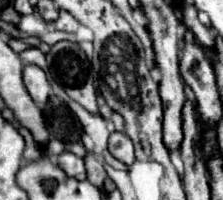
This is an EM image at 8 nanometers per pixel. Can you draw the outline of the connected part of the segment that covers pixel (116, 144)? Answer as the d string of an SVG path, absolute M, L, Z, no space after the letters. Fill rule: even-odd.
M112 132L110 140L108 140L108 148L110 148L110 152L118 160L122 160L128 166L136 160L136 156L134 156L134 144L132 144L132 140L124 132Z

